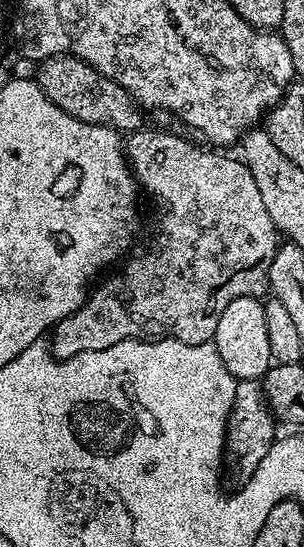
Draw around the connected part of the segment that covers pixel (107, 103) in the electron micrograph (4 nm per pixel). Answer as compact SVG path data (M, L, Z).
M59 54L55 58L42 59L38 66L39 87L49 101L57 104L57 108L69 112L69 116L89 124L113 126L120 132L130 132L140 125L139 118L135 115L137 103L131 94L125 92L121 84L117 84L112 78L106 78L79 58L72 54Z

